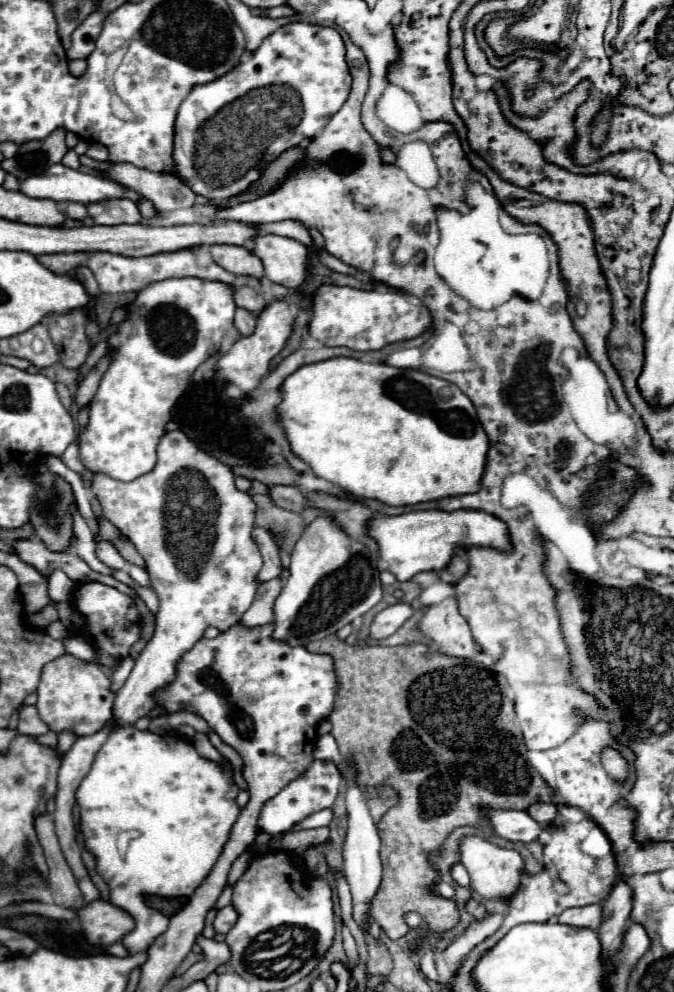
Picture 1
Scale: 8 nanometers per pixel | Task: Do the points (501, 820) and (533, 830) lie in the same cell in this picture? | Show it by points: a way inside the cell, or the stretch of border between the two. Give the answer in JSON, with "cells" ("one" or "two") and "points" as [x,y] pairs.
{"cells":"one","points":[[533,827]]}

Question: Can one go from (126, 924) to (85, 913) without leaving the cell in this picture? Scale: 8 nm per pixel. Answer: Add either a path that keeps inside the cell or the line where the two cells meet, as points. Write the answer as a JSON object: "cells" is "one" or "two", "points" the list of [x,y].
{"cells":"one","points":[[105,908]]}

